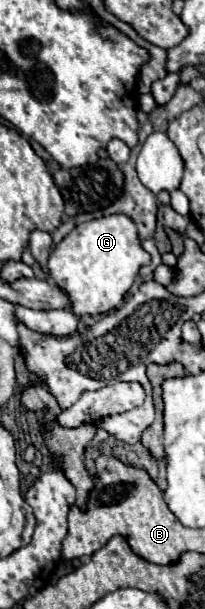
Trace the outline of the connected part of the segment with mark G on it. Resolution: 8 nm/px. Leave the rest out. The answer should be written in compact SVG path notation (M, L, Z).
M110 214L78 224L48 258L52 280L70 296L70 310L90 316L116 308L144 264L150 264L150 254L142 248L136 224L126 214Z

